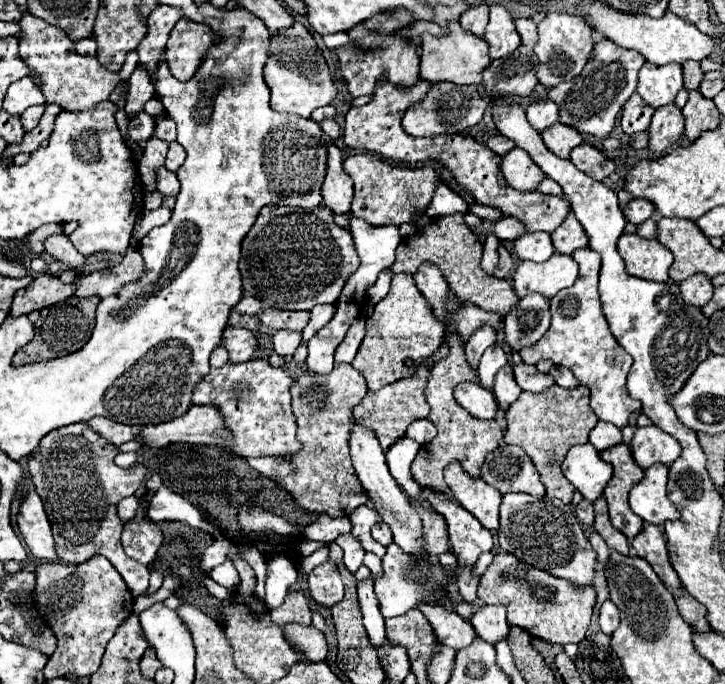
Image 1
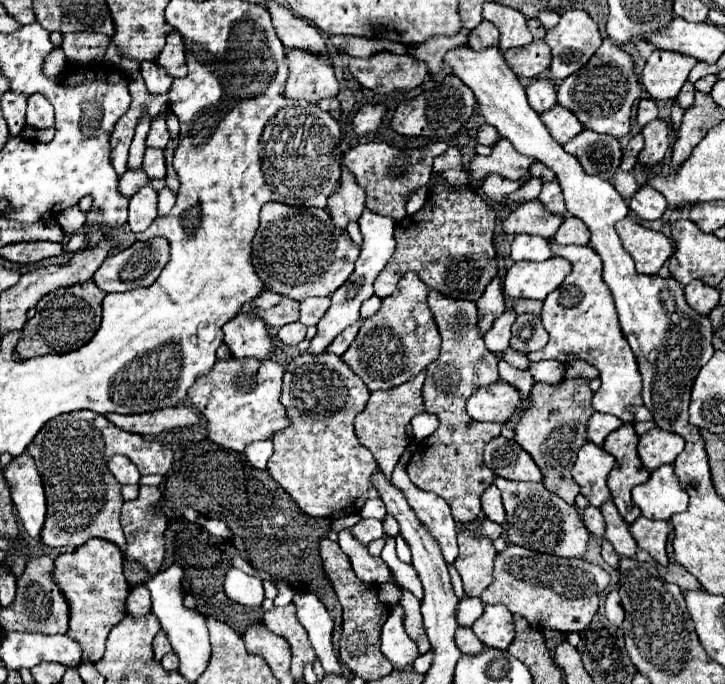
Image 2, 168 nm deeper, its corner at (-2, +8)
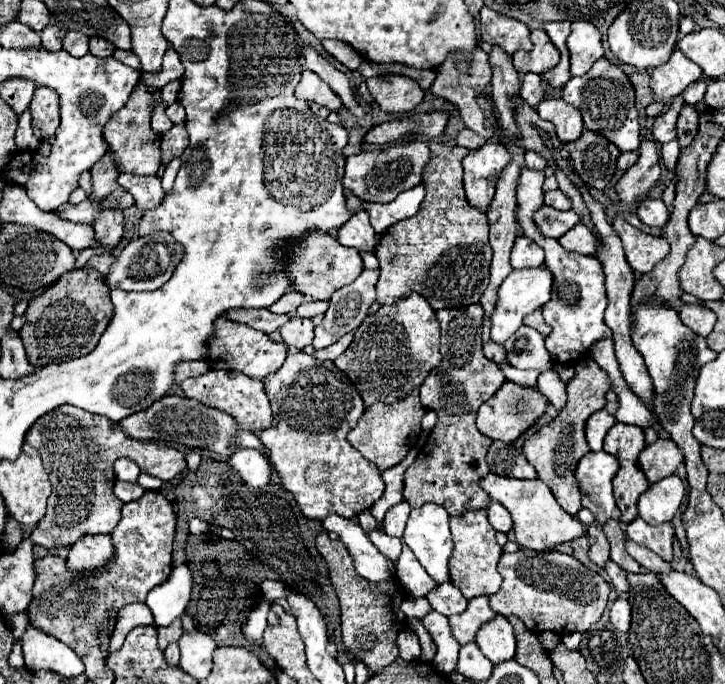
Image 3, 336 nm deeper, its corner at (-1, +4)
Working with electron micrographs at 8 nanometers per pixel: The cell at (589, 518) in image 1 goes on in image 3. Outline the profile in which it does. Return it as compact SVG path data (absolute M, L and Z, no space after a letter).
M593 522L587 526L587 540L589 540L589 558L595 562L599 568L605 568L609 560L609 548L607 548L607 538L603 536L603 526L599 522Z

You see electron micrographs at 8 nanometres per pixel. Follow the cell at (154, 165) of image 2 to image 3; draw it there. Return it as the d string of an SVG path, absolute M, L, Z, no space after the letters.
M139 82L133 90L125 108L115 112L103 128L103 138L107 142L107 150L115 156L115 168L119 172L131 172L137 176L157 174L161 166L161 136L151 130L151 108L155 106L151 90Z

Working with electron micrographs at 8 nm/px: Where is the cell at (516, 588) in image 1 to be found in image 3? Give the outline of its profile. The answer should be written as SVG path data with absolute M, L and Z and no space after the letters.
M521 548L515 554L503 554L499 560L499 574L503 576L501 588L489 598L491 608L501 616L519 616L523 624L539 634L545 630L551 630L559 636L571 634L571 632L585 632L589 630L603 614L607 600L609 600L609 584L593 570L585 568L579 560L573 556L567 556L559 550L547 550L547 552L535 552Z

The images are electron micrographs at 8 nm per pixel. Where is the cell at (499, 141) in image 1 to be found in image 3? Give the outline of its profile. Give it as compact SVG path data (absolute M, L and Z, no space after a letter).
M469 128L461 130L459 136L457 136L457 144L459 144L459 146L465 146L465 148L469 148L469 150L477 150L477 148L481 148L485 142L487 142L487 140L483 140L483 136L475 136Z

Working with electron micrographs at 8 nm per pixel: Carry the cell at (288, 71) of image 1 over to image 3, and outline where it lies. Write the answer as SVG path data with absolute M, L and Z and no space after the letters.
M311 70L303 72L301 82L295 90L295 96L301 100L307 100L307 102L317 102L317 104L329 108L331 112L337 112L343 106L339 96L319 76L315 76Z

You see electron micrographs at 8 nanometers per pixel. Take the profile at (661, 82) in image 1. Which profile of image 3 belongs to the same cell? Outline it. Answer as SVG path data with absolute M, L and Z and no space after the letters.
M681 50L671 54L671 60L661 68L655 68L651 74L651 90L659 100L671 100L681 94L689 84L701 78L701 68L691 62Z

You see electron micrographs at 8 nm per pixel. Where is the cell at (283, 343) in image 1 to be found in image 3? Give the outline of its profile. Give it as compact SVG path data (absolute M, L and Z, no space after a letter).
M293 316L287 324L283 324L279 328L281 332L281 338L285 344L297 348L297 350L303 350L307 348L311 342L313 342L313 322L309 318L297 318Z

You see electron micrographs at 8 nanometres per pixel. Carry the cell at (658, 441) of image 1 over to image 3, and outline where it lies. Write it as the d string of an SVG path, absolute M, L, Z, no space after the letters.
M659 438L655 444L647 446L639 456L641 470L645 472L651 484L675 474L681 462L683 462L683 454L669 438Z

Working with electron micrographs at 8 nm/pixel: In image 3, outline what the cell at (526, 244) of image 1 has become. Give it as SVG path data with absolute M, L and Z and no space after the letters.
M519 236L511 250L511 268L535 268L543 264L543 250L527 236Z

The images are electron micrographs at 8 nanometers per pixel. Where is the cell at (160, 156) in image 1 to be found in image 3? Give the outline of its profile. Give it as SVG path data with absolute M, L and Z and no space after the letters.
M159 100L159 104L153 110L151 126L153 126L153 132L157 132L157 134L165 134L173 126L173 122L165 116L165 102L163 100Z

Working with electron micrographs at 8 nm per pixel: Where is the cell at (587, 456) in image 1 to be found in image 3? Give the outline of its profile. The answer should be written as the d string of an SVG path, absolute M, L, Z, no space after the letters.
M589 452L577 464L575 478L583 494L583 508L591 510L599 524L613 518L615 498L611 480L617 470L619 460L607 452Z

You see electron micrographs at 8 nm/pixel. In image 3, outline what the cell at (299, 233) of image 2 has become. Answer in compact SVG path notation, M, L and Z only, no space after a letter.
M311 232L311 236L305 236L303 240L291 244L287 272L291 274L293 288L299 288L299 292L303 292L307 300L329 300L333 292L351 284L363 272L363 260L359 252L341 246L331 234Z

